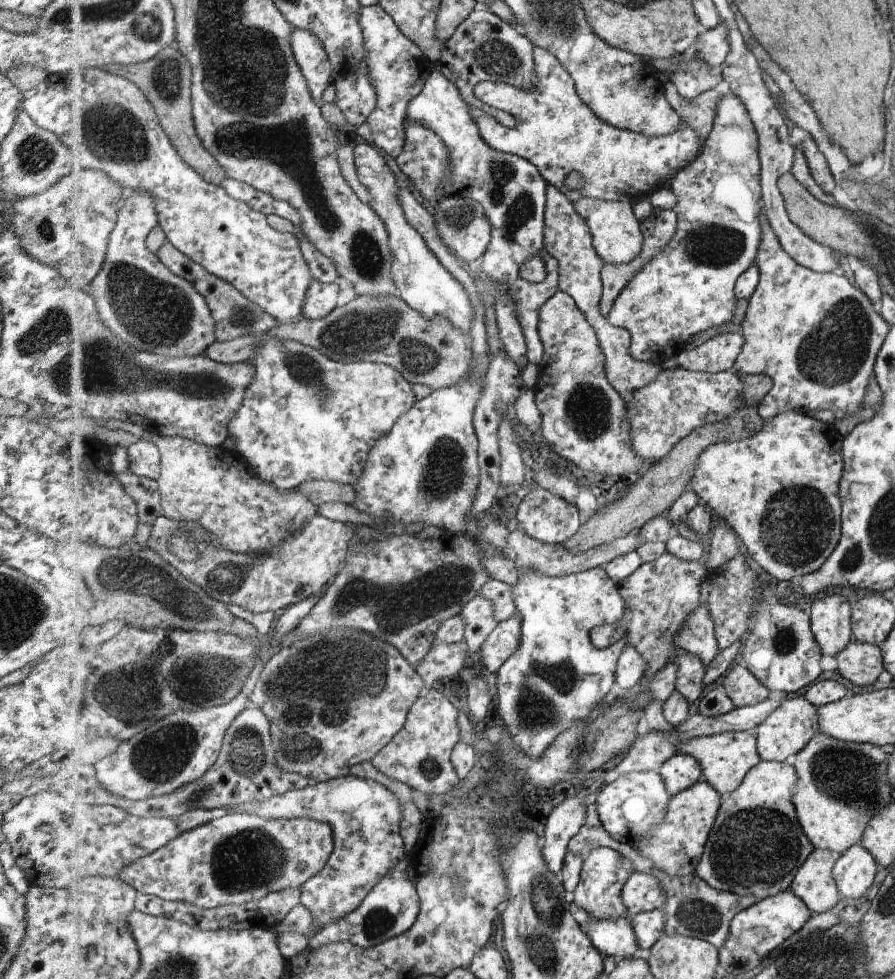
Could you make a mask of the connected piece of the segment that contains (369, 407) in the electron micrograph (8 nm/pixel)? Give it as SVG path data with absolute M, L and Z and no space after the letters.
M269 331L257 334L257 338L261 338L261 342L255 348L255 356L252 357L253 362L255 362L255 378L247 386L243 404L241 404L237 416L231 418L231 423L229 424L229 437L235 440L235 444L237 444L236 450L243 454L243 457L257 470L257 473L263 480L271 482L275 488L279 488L283 492L295 491L300 484L307 484L307 482L313 482L313 480L336 481L345 485L357 484L361 474L363 474L363 470L365 470L365 466L367 466L369 452L373 450L373 446L387 432L391 432L395 422L405 412L409 412L413 404L416 404L413 386L409 381L406 381L401 372L395 370L393 366L384 363L359 361L357 364L355 362L353 364L345 364L345 362L335 362L335 360L331 360L329 356L325 356L325 354L322 354L315 348L295 340L279 340L273 334L269 334Z

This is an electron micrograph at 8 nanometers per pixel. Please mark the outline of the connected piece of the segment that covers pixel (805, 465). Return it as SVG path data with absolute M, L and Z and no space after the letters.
M790 411L782 413L777 417L767 419L763 430L753 437L747 436L740 440L723 441L707 448L707 452L703 452L703 456L699 460L699 466L695 470L695 476L691 480L690 487L695 488L695 492L699 492L702 501L712 509L715 517L721 521L725 520L740 537L745 547L747 547L747 554L753 564L771 574L778 581L797 582L822 568L823 564L834 555L834 551L838 548L842 539L843 502L840 496L840 484L845 470L842 456L844 438L834 424L816 420L805 412Z

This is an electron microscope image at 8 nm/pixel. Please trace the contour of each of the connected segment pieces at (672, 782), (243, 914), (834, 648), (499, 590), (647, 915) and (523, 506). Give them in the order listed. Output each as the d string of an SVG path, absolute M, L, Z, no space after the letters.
M677 753L663 764L660 774L665 781L667 792L675 795L699 783L704 777L704 770L695 756Z
M301 887L287 888L286 890L267 894L261 900L254 902L226 905L215 909L205 909L189 904L179 904L173 901L161 899L159 896L151 896L138 894L138 900L135 900L136 909L147 915L160 917L165 915L170 919L177 919L183 923L188 923L193 927L200 927L204 930L220 930L220 929L252 929L254 926L275 927L278 923L284 922L293 911L295 906L302 904L303 890Z
M840 594L822 595L814 600L810 614L811 627L821 646L822 654L836 658L854 639L851 604Z
M489 580L481 588L480 595L488 597L493 602L495 620L498 623L507 621L518 613L519 608L516 606L517 597L513 594L512 587L501 580Z
M663 909L646 911L632 918L635 936L642 949L653 949L665 934L667 912Z
M541 487L531 490L521 501L517 519L521 530L543 543L566 544L582 528L576 504Z

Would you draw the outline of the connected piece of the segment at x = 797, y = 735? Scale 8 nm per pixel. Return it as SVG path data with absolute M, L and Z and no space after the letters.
M806 696L789 698L783 701L775 712L771 712L769 718L763 720L756 729L759 754L763 760L767 761L791 761L820 733L820 729L818 708L811 704Z

